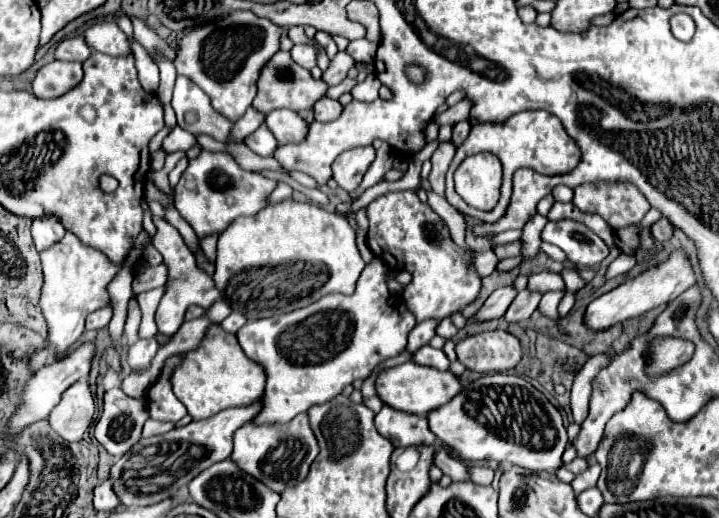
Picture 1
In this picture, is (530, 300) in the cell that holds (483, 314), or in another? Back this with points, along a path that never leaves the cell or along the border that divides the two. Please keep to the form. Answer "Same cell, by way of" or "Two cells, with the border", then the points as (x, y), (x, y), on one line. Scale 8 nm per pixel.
Two cells, with the border (502, 319), (502, 317), (505, 315), (505, 312), (507, 311), (507, 308), (509, 308), (511, 302), (513, 302), (515, 296), (517, 296), (518, 293)

